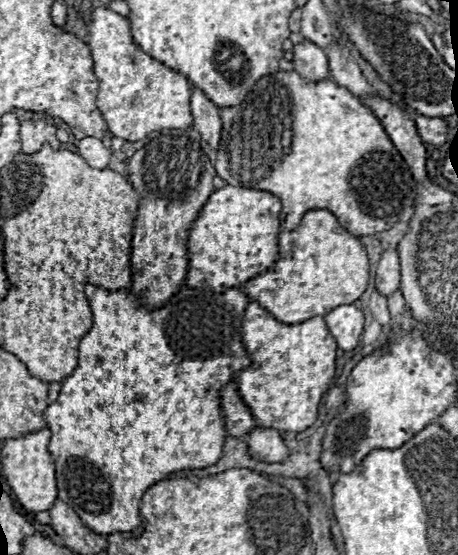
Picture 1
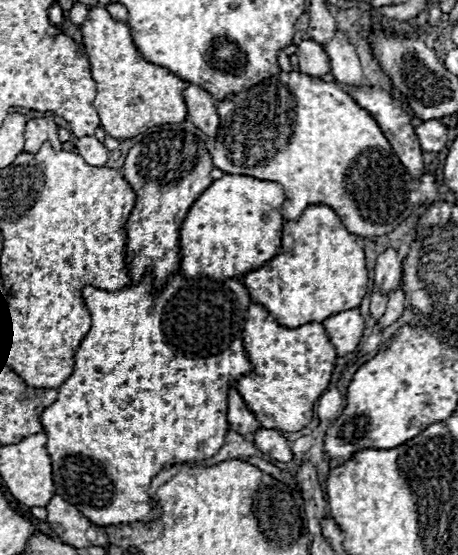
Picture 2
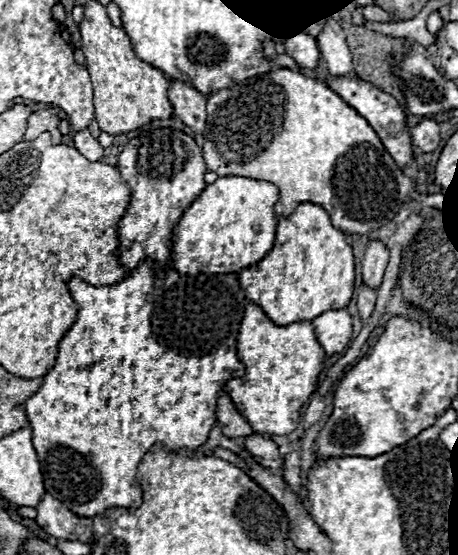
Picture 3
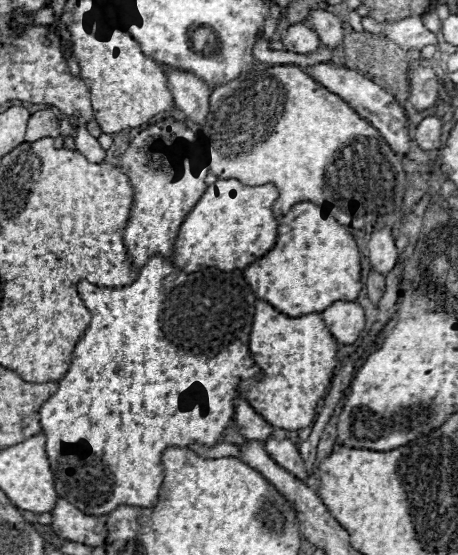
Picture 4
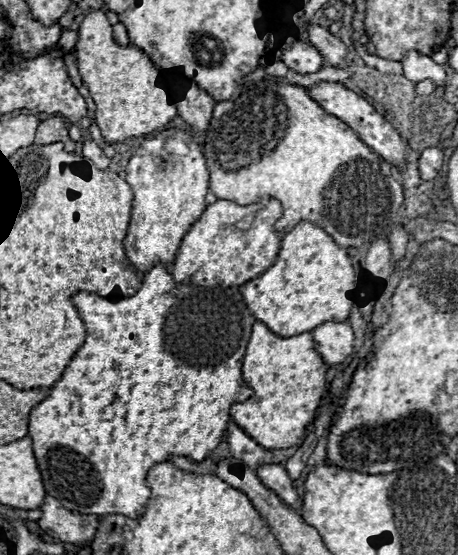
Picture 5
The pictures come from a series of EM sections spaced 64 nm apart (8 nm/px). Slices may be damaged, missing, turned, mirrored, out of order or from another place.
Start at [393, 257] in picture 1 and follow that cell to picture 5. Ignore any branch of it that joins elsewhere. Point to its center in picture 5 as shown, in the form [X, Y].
[378, 257]

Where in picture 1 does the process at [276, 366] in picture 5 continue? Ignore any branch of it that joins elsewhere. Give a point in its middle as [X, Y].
[297, 364]

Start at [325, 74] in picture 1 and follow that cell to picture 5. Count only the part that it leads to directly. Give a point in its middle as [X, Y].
[302, 58]

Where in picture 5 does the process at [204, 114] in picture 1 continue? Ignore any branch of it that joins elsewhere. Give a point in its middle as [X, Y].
[195, 105]

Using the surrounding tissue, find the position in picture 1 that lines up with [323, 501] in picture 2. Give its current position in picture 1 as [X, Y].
[326, 507]

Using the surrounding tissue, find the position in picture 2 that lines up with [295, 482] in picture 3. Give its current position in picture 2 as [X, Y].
[311, 476]

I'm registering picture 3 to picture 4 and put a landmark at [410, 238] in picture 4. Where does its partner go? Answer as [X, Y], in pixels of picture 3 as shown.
[402, 241]

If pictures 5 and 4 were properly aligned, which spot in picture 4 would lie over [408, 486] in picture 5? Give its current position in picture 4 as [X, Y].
[417, 458]

